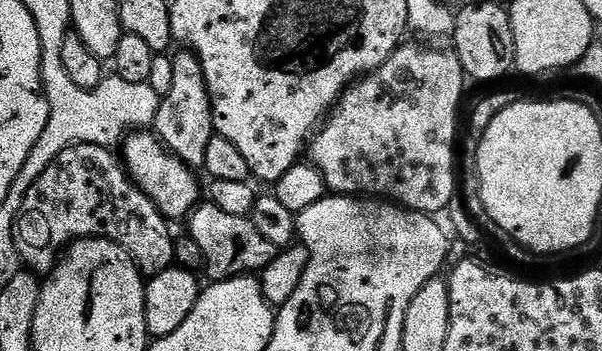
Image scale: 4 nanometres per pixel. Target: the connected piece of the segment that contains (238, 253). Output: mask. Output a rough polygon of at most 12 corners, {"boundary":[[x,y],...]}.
{"boundary":[[247,216],[190,217],[208,280],[259,273],[274,249]]}

